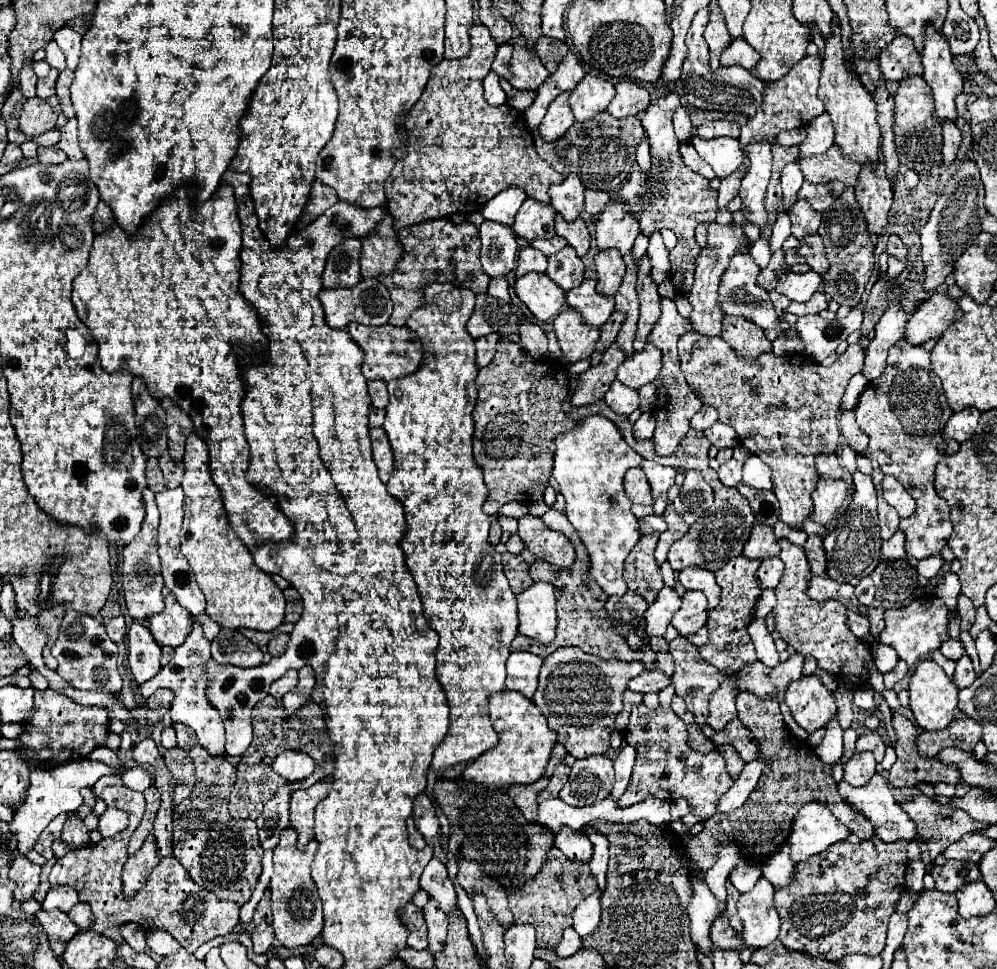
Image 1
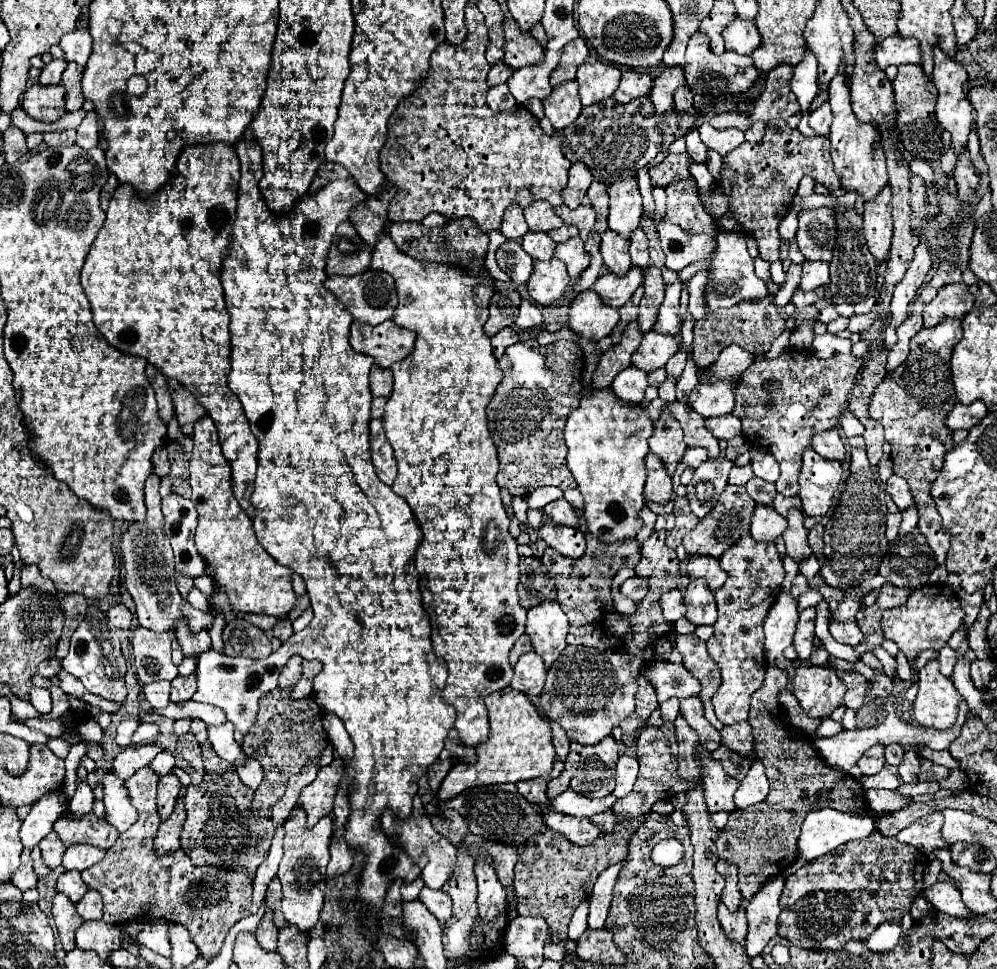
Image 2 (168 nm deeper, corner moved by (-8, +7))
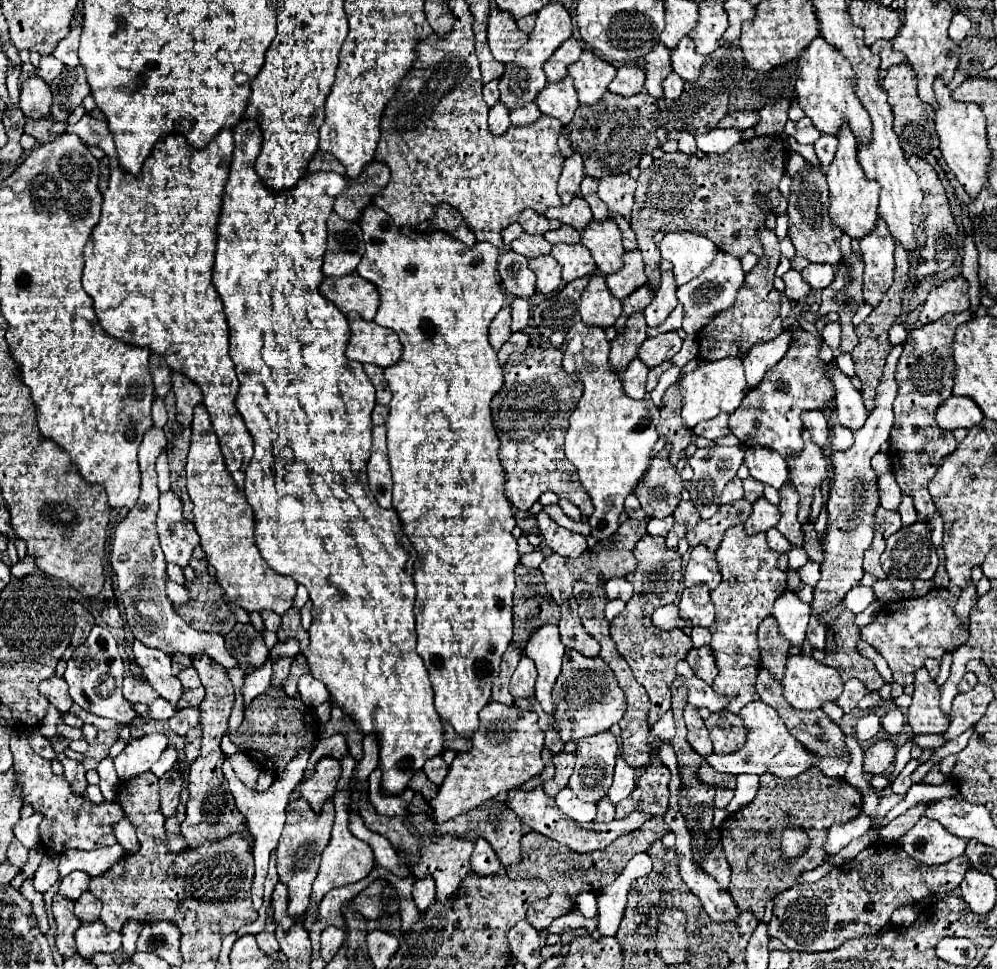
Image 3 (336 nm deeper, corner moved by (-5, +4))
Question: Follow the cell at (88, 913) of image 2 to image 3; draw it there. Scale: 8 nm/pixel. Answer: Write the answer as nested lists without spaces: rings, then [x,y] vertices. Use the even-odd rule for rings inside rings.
[[[86,891],[76,903],[74,903],[74,913],[80,921],[98,921],[100,917],[100,899],[96,899],[96,895],[92,895],[90,891]]]

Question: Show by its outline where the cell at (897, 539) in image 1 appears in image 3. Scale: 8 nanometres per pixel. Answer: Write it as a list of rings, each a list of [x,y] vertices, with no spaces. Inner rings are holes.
[[[902,495],[902,503],[898,507],[898,513],[902,515],[902,523],[904,525],[910,525],[912,521],[918,519],[918,513],[916,513],[916,509],[912,505],[912,497],[910,495]]]

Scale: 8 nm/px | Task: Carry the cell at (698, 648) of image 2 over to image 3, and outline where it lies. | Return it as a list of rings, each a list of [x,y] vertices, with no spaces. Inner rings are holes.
[[[698,647],[692,649],[686,657],[686,661],[690,663],[690,667],[694,669],[696,677],[700,677],[706,683],[712,683],[718,675],[718,667],[716,667],[716,659],[710,647]]]

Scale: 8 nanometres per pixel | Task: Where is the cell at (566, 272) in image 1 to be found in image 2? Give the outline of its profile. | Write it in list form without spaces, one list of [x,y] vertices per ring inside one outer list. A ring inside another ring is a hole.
[[[579,236],[557,244],[555,258],[563,260],[567,264],[567,272],[569,272],[569,276],[573,280],[577,280],[583,274],[583,270],[587,268],[587,264],[589,264],[589,256],[587,256],[587,252],[583,248],[583,240]]]

